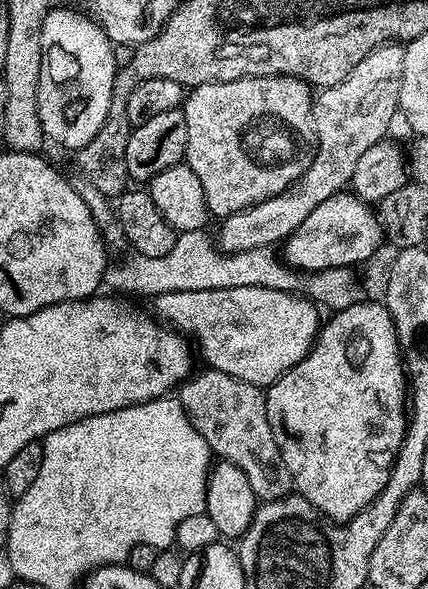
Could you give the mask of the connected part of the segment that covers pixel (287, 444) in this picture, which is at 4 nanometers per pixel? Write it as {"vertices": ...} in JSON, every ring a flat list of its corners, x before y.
{"vertices":[[361,301,335,312,331,317,333,319,329,323,327,320,321,326,316,342,313,343,308,355,302,357,302,361,298,361,298,365,294,365,294,369,287,371,278,382,267,388,264,400,266,401,266,417,274,433,274,441,278,441,280,446,282,461,286,461,286,469,290,469,295,494,310,501,310,505,314,505,314,509,325,519,342,524,365,511,380,496,382,489,390,481,392,467,396,464,396,454,400,452,400,447,404,443,404,433,408,430,410,419,406,414,406,363,402,358,402,343,396,338,396,322,393,321,387,306,380,301,377,303]]}

